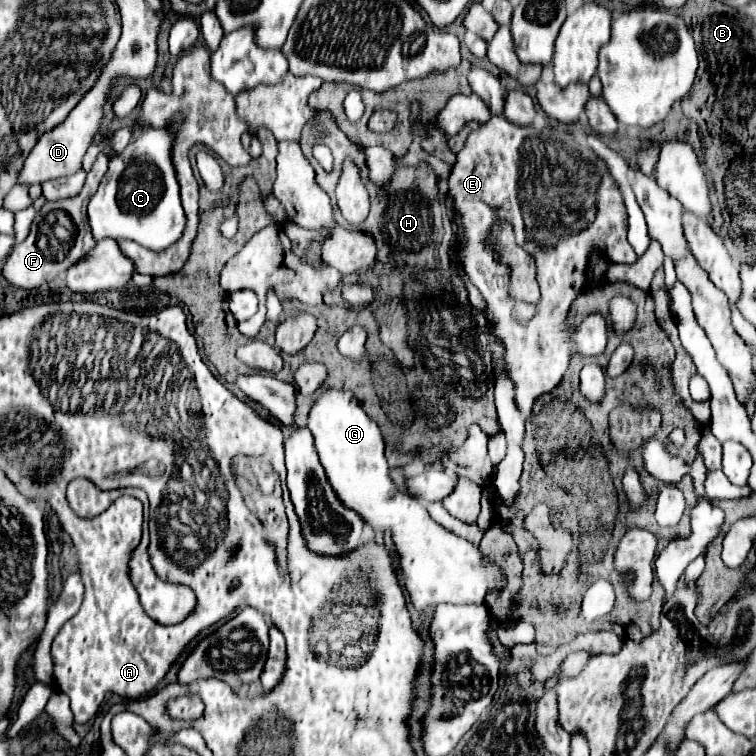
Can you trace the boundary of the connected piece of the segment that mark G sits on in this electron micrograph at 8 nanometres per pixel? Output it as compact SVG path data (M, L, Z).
M335 388L323 392L311 408L307 428L313 434L319 460L341 504L355 510L375 532L391 536L403 584L415 610L429 612L445 602L485 604L485 594L489 590L503 590L505 578L501 568L485 560L477 544L445 530L429 516L425 506L397 488L389 476L379 426L363 412L351 392Z

